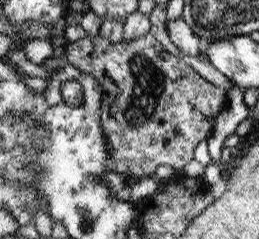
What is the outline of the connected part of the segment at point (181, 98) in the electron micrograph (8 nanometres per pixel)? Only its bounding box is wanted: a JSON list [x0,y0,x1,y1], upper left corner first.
[63,32,227,181]

